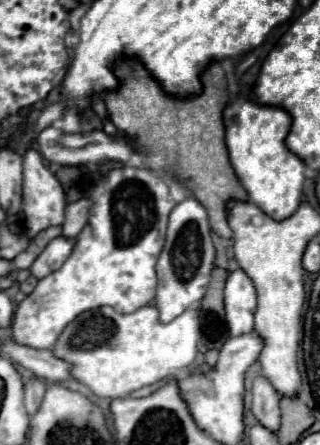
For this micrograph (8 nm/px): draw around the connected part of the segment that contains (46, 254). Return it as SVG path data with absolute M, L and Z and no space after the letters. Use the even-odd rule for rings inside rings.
M56 237L52 239L46 249L38 255L38 259L32 263L30 267L30 273L36 277L36 279L42 279L50 273L54 273L58 267L62 267L62 263L68 259L70 251L72 251L74 243L70 239L62 239L62 237Z

